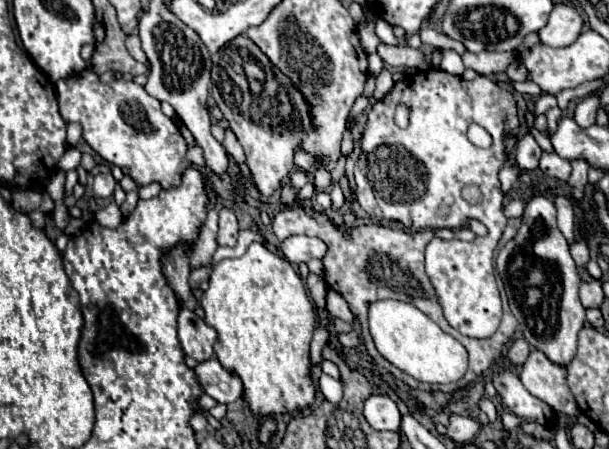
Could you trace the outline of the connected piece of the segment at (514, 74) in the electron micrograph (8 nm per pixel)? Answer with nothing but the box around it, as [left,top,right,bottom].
[506,60,527,82]

